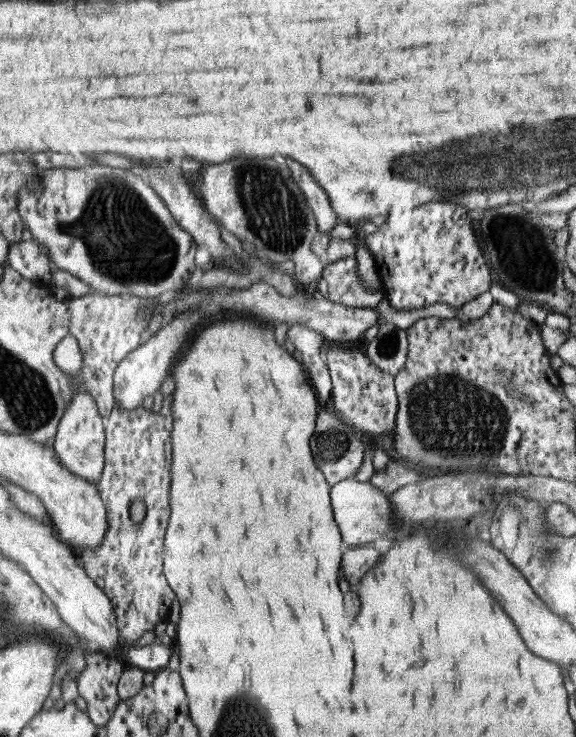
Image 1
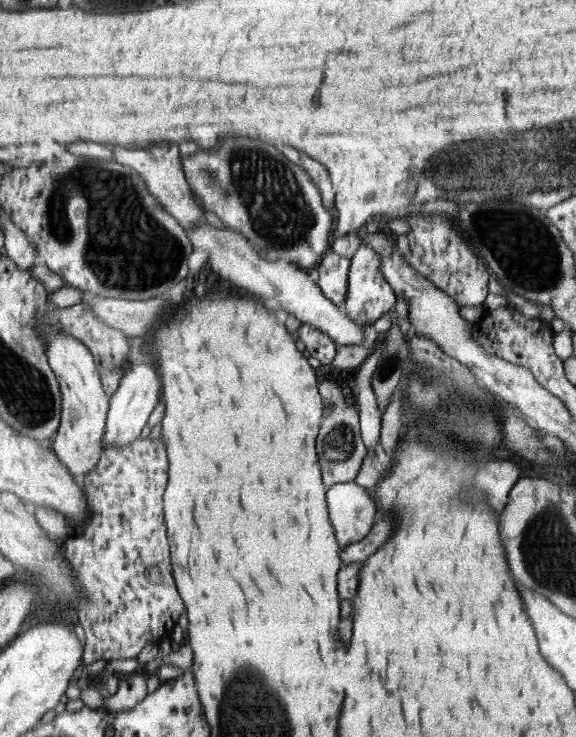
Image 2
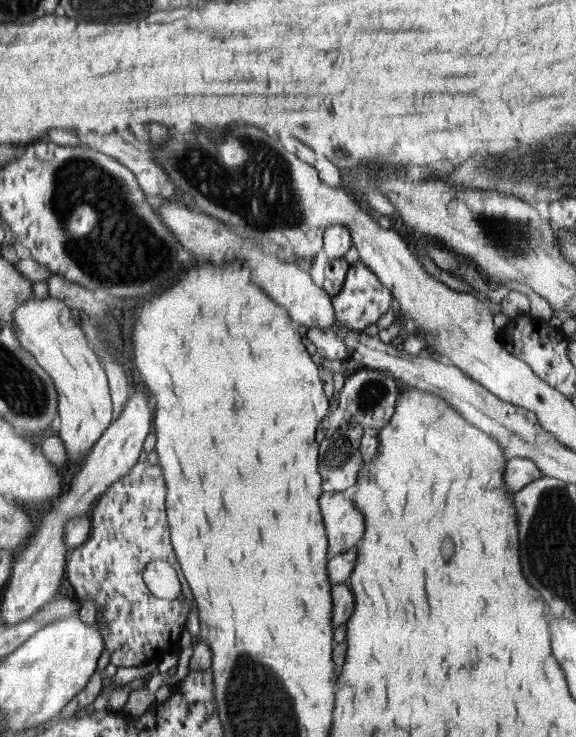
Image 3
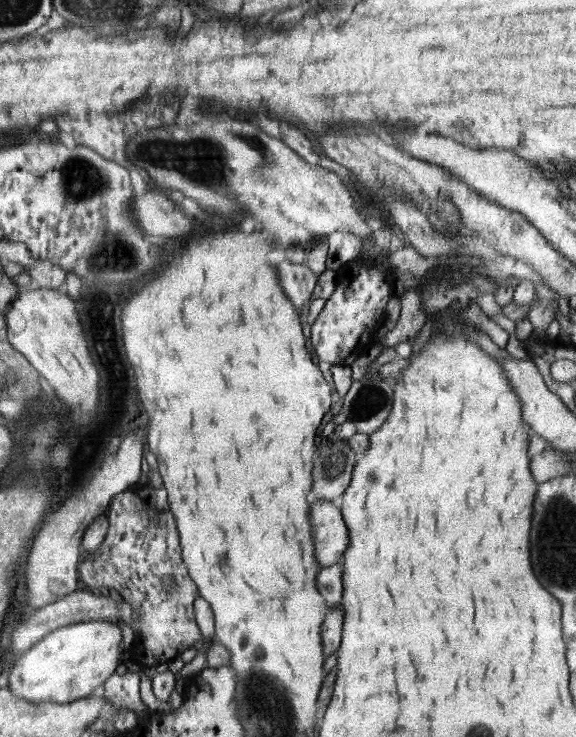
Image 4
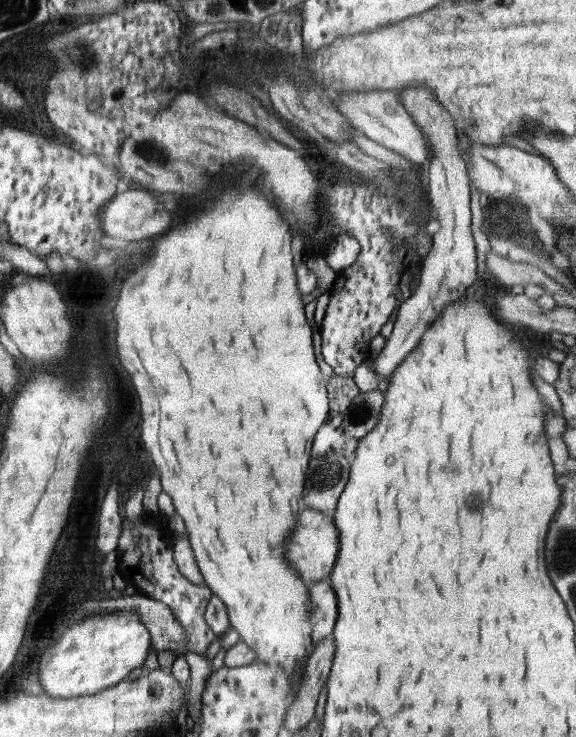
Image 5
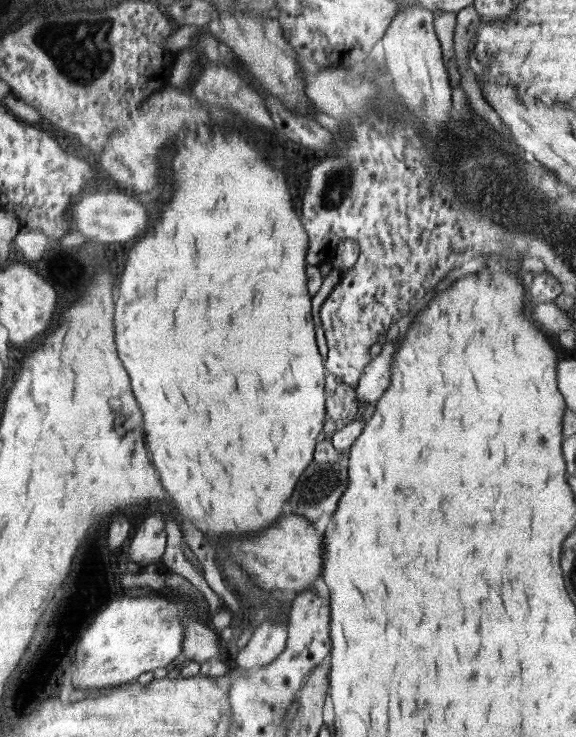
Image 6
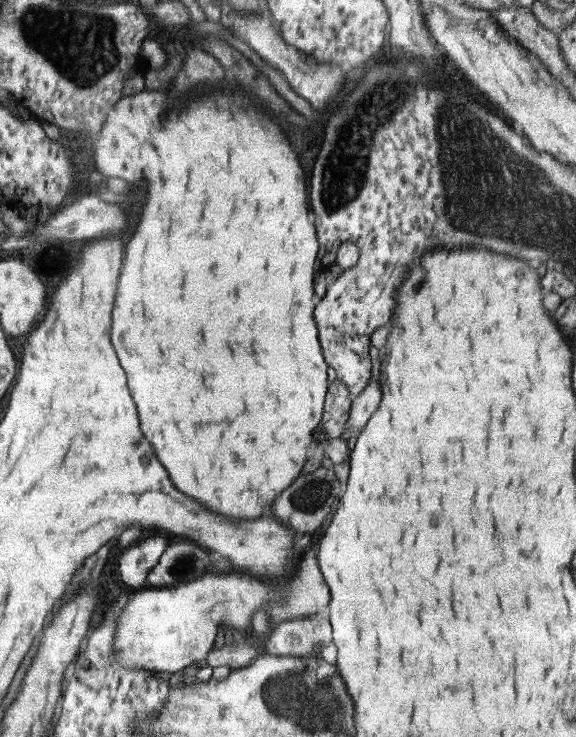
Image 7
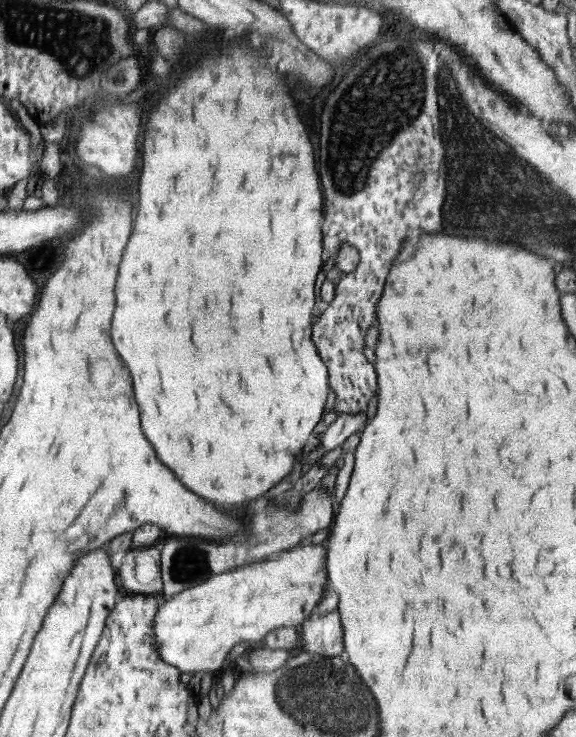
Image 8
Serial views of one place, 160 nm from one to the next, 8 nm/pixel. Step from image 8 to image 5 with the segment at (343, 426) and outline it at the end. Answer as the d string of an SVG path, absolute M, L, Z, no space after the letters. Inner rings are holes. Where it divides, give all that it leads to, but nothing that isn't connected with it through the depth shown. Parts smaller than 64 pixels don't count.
M406 88L400 92L404 108L420 127L429 148L428 188L433 212L438 216L439 232L433 236L433 245L425 257L418 286L398 309L391 335L387 338L383 351L373 360L372 370L378 378L390 379L396 367L416 348L422 336L426 336L428 326L441 316L453 302L465 296L466 290L478 282L476 269L475 242L472 236L470 213L471 186L466 163L457 147L456 128L452 116L436 102L430 88Z

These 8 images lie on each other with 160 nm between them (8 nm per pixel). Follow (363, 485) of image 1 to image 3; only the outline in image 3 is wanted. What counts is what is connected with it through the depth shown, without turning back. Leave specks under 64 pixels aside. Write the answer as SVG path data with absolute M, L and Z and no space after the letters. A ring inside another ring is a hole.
M324 492L320 510L327 534L328 560L357 546L365 531L362 513L343 492Z

